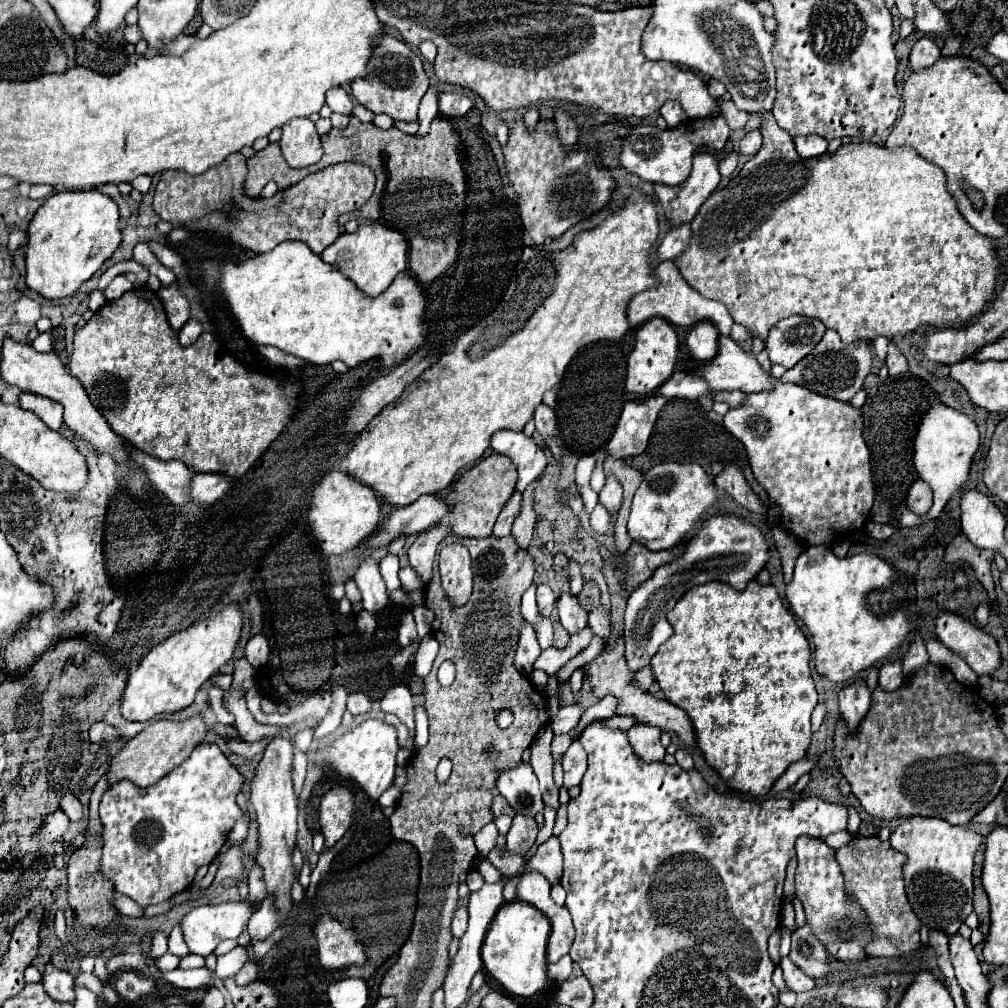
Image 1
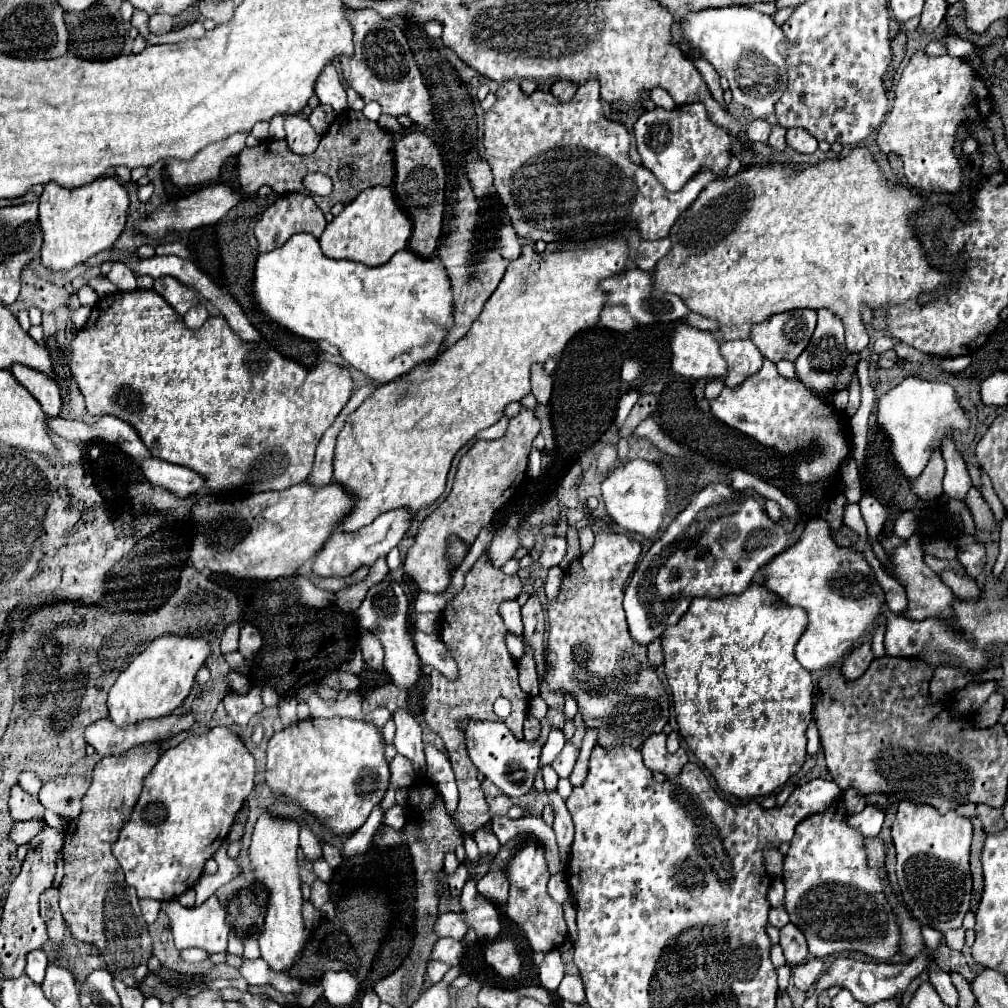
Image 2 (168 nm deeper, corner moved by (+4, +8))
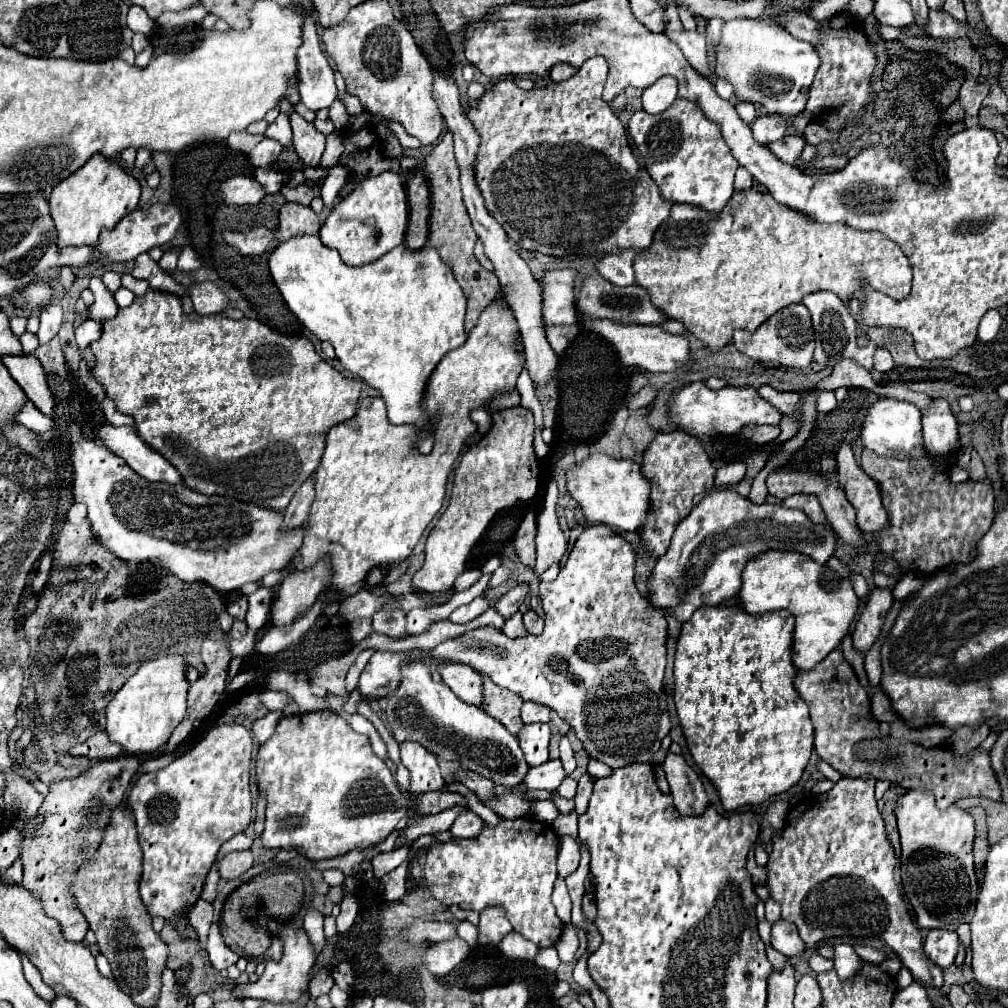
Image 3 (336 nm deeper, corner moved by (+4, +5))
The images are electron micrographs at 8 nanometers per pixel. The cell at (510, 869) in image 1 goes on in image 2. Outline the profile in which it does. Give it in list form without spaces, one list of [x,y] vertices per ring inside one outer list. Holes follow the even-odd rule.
[[[478,828],[474,832],[474,840],[476,840],[476,844],[478,844],[478,848],[480,848],[482,854],[496,854],[500,850],[498,838],[492,832],[484,832],[482,828]]]

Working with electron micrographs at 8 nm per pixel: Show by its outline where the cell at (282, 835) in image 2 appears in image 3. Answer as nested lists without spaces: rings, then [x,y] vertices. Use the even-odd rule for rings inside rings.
[[[270,923],[268,925],[270,933],[278,935],[284,941],[284,955],[280,961],[268,961],[266,963],[266,971],[260,975],[260,979],[256,983],[248,983],[248,985],[240,985],[236,987],[232,993],[240,995],[240,999],[248,999],[248,997],[256,997],[256,999],[266,999],[272,1003],[294,1003],[298,1001],[302,995],[308,993],[308,981],[310,981],[310,969],[314,965],[314,949],[308,941],[308,935],[302,929],[294,929],[290,923]]]

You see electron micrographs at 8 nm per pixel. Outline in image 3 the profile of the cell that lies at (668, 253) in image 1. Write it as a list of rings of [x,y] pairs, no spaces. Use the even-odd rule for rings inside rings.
[[[618,251],[618,253],[606,253],[596,265],[598,273],[608,279],[610,283],[618,287],[628,287],[634,283],[634,251]]]

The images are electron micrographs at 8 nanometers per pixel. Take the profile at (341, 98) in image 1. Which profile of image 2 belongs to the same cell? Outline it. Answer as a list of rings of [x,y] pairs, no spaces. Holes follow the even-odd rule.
[[[328,64],[322,70],[318,84],[316,84],[316,96],[320,98],[322,104],[332,106],[332,110],[336,110],[336,112],[344,112],[348,108],[346,106],[346,92],[342,88],[342,82],[340,82],[340,76],[338,76],[334,64]]]

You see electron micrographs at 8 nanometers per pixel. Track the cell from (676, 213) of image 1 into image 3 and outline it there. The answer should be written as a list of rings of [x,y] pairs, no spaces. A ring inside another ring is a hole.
[[[592,57],[588,59],[578,71],[576,75],[572,75],[566,81],[560,83],[550,83],[542,89],[530,89],[524,91],[520,89],[514,81],[506,79],[506,81],[498,81],[490,91],[486,91],[476,105],[472,107],[464,107],[466,117],[470,119],[470,123],[474,123],[474,129],[480,135],[480,147],[478,147],[478,159],[474,161],[474,179],[478,179],[478,189],[482,191],[486,209],[490,211],[490,215],[504,227],[506,235],[516,241],[516,245],[520,249],[526,251],[538,251],[544,255],[554,255],[554,257],[566,257],[566,255],[600,255],[600,253],[614,253],[616,249],[646,249],[652,243],[654,231],[658,229],[658,225],[668,217],[672,203],[664,201],[660,197],[660,191],[656,187],[656,183],[650,179],[646,169],[640,169],[638,161],[632,155],[632,149],[628,145],[626,139],[626,129],[624,124],[610,109],[610,105],[602,99],[602,89],[606,83],[606,75],[608,75],[608,65],[604,57]]]

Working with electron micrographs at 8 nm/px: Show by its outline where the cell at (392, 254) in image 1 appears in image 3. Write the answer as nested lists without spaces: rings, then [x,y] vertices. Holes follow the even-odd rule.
[[[384,171],[382,175],[374,175],[370,179],[364,179],[364,183],[360,183],[354,191],[350,191],[350,195],[340,199],[340,203],[326,217],[326,221],[320,229],[320,239],[326,247],[338,249],[338,253],[340,253],[340,257],[346,265],[366,265],[366,263],[372,263],[372,261],[380,259],[390,249],[402,245],[404,235],[406,235],[406,225],[408,225],[406,177],[402,173]]]

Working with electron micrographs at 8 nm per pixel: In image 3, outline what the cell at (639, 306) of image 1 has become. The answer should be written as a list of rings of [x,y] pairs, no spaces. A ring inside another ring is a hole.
[[[590,275],[582,281],[582,287],[578,291],[578,309],[590,317],[596,317],[596,319],[638,321],[642,325],[658,325],[658,323],[666,321],[664,313],[650,303],[650,295],[646,293],[646,289],[642,289],[638,285],[616,287],[616,285],[608,283],[602,275]]]

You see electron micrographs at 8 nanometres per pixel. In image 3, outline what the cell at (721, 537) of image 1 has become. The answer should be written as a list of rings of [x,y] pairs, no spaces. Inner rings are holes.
[[[714,489],[678,525],[666,555],[656,561],[650,579],[650,603],[662,611],[672,609],[676,619],[686,621],[702,605],[732,601],[742,585],[742,569],[754,555],[768,549],[798,551],[826,563],[834,557],[836,545],[838,537],[832,527],[812,523],[800,509],[770,503],[756,505],[732,489]]]

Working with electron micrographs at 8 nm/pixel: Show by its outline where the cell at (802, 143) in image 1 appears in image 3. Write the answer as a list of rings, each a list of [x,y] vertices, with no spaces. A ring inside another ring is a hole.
[[[786,135],[786,137],[780,139],[780,141],[768,143],[768,149],[770,149],[780,161],[784,161],[784,163],[794,163],[794,161],[800,157],[804,145],[806,145],[806,141],[804,141],[802,137],[798,137],[798,135]]]

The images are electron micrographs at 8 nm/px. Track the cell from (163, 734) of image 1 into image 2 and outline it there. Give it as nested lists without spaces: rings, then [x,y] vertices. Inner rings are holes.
[[[146,742],[140,746],[134,746],[132,750],[118,754],[118,756],[106,756],[102,758],[94,770],[92,770],[92,784],[82,798],[82,812],[78,818],[74,818],[64,832],[64,880],[60,886],[60,910],[64,914],[66,926],[72,932],[76,940],[88,942],[96,946],[108,964],[114,978],[122,980],[126,986],[138,986],[146,974],[148,974],[148,958],[150,958],[150,936],[146,932],[146,922],[142,918],[138,896],[134,888],[130,888],[124,882],[124,874],[118,866],[118,862],[112,856],[112,842],[118,838],[120,828],[128,820],[132,806],[136,804],[140,792],[142,792],[142,780],[154,768],[154,764],[160,758],[160,746],[158,742]]]

